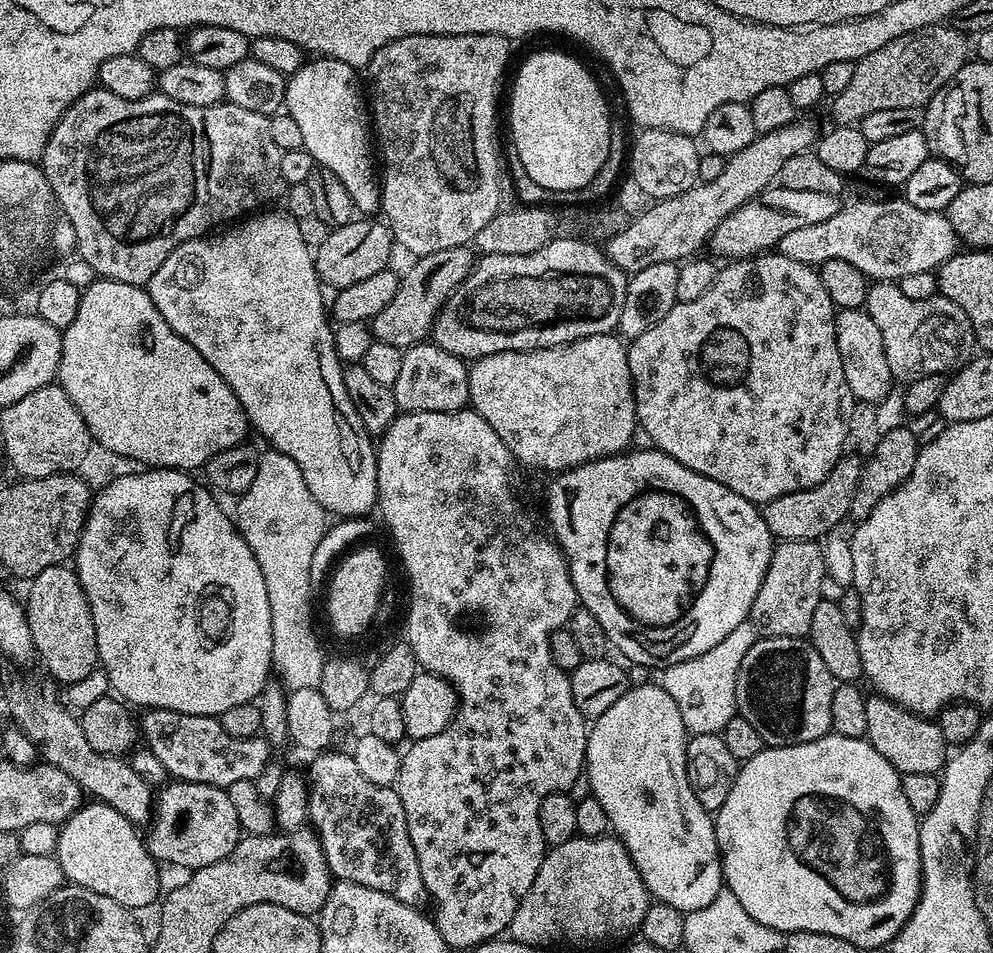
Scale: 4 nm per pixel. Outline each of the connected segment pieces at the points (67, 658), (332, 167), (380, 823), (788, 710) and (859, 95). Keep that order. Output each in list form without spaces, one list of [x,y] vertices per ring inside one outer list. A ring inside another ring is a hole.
[[[64,564],[46,566],[42,574],[32,577],[27,588],[24,613],[28,616],[39,663],[44,663],[45,670],[53,676],[49,677],[57,685],[82,683],[92,671],[97,671],[98,657],[94,618],[75,571]]]
[[[327,58],[309,59],[293,76],[287,77],[284,86],[284,108],[287,115],[298,122],[302,129],[304,149],[316,159],[319,167],[330,170],[330,174],[338,174],[342,186],[354,202],[357,213],[372,214],[380,208],[380,186],[378,168],[372,165],[374,160],[374,136],[370,131],[370,116],[366,111],[366,100],[362,95],[362,88],[356,85],[357,69],[346,66],[346,62],[329,60]]]
[[[322,751],[313,759],[316,761],[306,768],[306,779],[309,783],[308,820],[319,835],[333,877],[337,881],[370,886],[370,890],[382,890],[382,894],[390,894],[390,898],[398,898],[398,902],[406,906],[423,909],[429,903],[426,882],[422,882],[418,854],[414,854],[414,842],[410,842],[410,830],[406,826],[406,810],[402,810],[395,787],[383,788],[368,781],[359,772],[351,754],[332,751]]]
[[[764,636],[746,650],[746,658],[742,658],[742,666],[738,666],[738,682],[736,683],[736,710],[758,734],[762,734],[765,745],[770,748],[782,746],[798,746],[806,742],[814,742],[818,738],[832,732],[830,709],[834,703],[836,679],[826,670],[826,662],[818,655],[818,650],[804,638],[799,636]]]
[[[935,24],[902,34],[883,48],[855,61],[853,80],[842,94],[831,99],[832,122],[838,126],[854,126],[867,114],[877,110],[925,107],[930,98],[942,86],[948,84],[950,78],[969,61],[969,58],[969,39],[953,25]]]

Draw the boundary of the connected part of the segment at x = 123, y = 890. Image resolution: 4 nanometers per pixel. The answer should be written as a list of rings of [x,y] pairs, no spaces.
[[[99,802],[85,803],[74,815],[59,825],[60,837],[56,847],[56,861],[62,866],[65,881],[77,884],[79,888],[94,890],[94,894],[106,894],[114,898],[123,908],[137,910],[147,904],[155,905],[160,892],[161,865],[148,853],[148,846],[143,835],[138,833],[137,825],[132,824],[118,810]]]

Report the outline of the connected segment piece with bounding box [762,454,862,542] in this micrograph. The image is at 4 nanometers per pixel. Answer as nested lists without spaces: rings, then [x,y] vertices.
[[[845,454],[834,470],[818,486],[782,494],[763,505],[762,515],[770,534],[780,542],[820,542],[827,532],[832,532],[845,519],[849,519],[854,490],[858,490],[858,478],[862,467],[861,457]]]

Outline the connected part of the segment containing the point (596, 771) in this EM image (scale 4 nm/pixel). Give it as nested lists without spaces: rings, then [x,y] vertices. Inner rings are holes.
[[[651,682],[646,685],[629,687],[628,692],[622,694],[622,698],[618,698],[618,702],[614,702],[614,706],[610,706],[610,710],[606,710],[606,714],[597,716],[591,721],[588,730],[586,758],[584,759],[584,772],[589,778],[591,795],[598,798],[598,802],[602,802],[602,810],[606,810],[609,829],[614,833],[616,839],[622,841],[626,846],[634,866],[640,872],[649,897],[661,904],[674,906],[679,912],[685,914],[694,910],[702,910],[702,906],[714,902],[714,898],[720,893],[724,884],[724,868],[720,864],[720,847],[716,841],[716,825],[713,813],[707,812],[702,806],[702,802],[698,802],[698,798],[694,798],[694,790],[688,781],[686,746],[689,739],[690,733],[682,722],[682,714],[678,714],[678,706],[674,706],[674,698],[670,698],[670,694],[666,694],[666,690],[660,687],[659,683]]]

